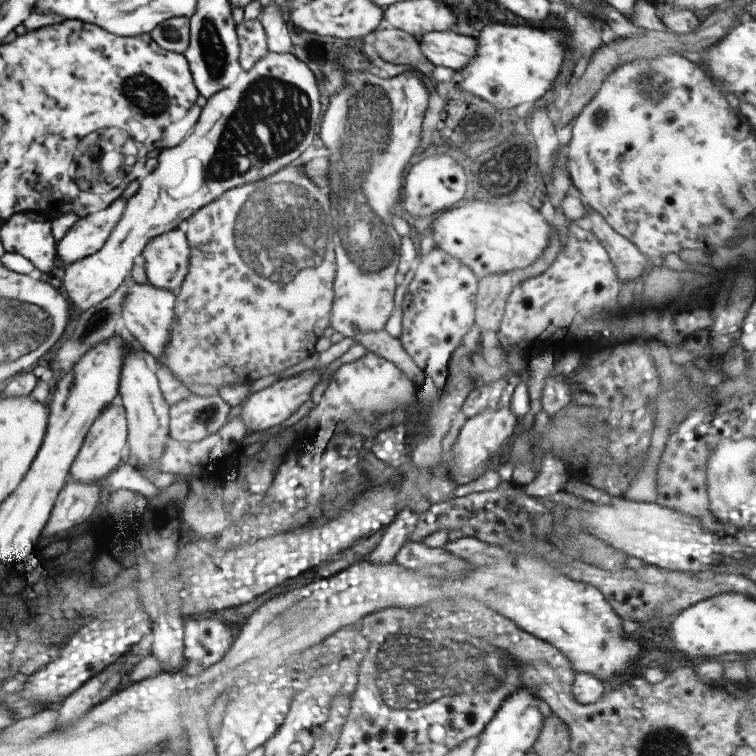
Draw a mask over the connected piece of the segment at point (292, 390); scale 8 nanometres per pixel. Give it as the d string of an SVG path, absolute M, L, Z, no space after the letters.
M308 369L288 379L279 378L271 386L250 394L244 402L241 414L239 415L244 421L248 432L263 431L272 426L282 424L291 414L294 414L306 402L310 400L310 393L314 386L318 384L323 376L323 371L318 369Z

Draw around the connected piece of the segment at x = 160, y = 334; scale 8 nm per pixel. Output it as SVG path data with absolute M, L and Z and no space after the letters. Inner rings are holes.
M132 284L122 305L125 327L142 344L143 352L148 351L156 359L164 354L171 339L172 323L175 320L176 295L169 290L159 289L149 284Z

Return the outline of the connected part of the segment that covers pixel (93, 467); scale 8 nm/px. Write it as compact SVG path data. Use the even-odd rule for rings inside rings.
M114 404L108 405L96 420L92 423L92 428L88 429L86 440L82 443L82 448L74 459L74 464L70 467L69 474L71 480L78 480L84 484L104 480L116 466L124 462L123 450L126 444L126 414L125 408Z

